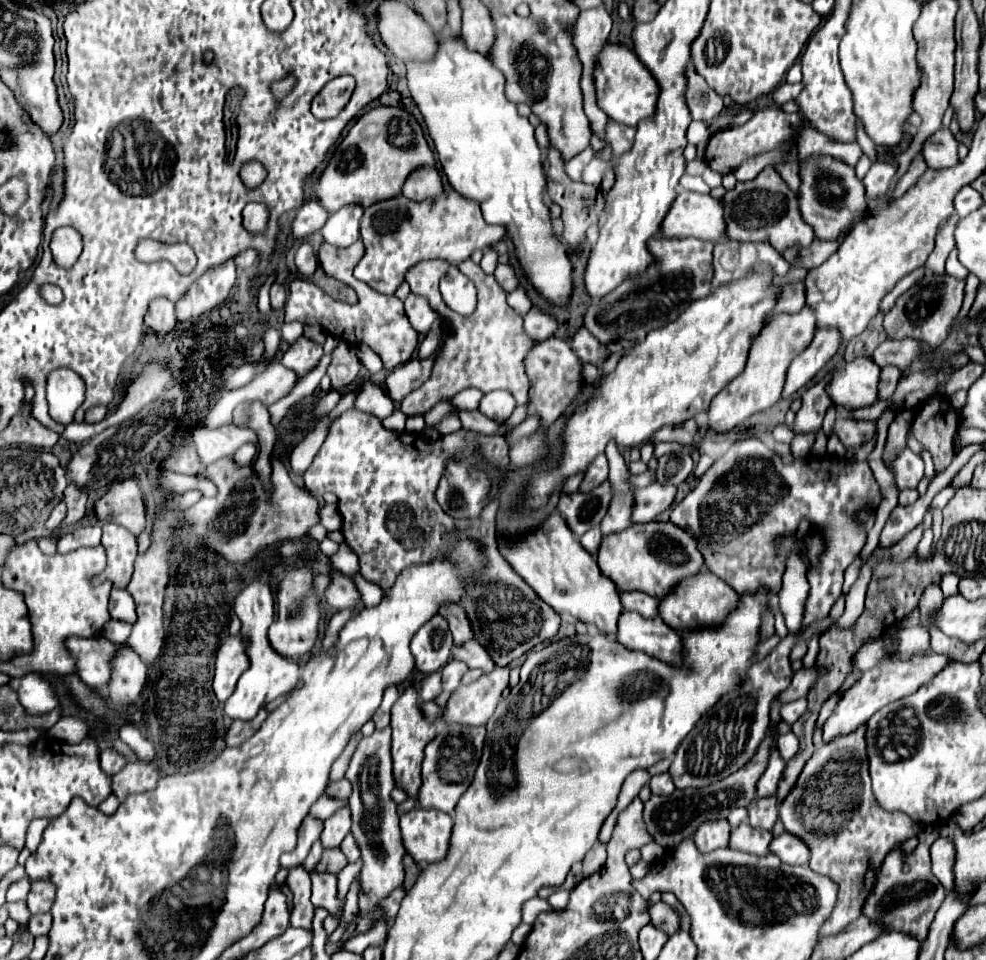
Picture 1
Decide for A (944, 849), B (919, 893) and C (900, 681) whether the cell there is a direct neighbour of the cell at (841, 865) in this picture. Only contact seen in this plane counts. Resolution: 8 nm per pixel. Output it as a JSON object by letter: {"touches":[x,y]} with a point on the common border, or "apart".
{"A":"apart","B":{"touches":[875,881]},"C":{"touches":[845,733]}}

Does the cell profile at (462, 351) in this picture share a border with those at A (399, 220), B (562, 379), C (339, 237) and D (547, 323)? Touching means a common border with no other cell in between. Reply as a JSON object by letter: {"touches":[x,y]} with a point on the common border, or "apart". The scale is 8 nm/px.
{"A":{"touches":[424,260]},"B":{"touches":[526,372]},"C":"apart","D":{"touches":[526,332]}}

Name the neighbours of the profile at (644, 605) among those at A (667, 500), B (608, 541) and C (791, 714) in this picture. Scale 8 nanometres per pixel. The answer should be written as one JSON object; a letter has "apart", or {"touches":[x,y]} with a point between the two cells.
{"A":"apart","B":{"touches":[641,591]},"C":"apart"}

